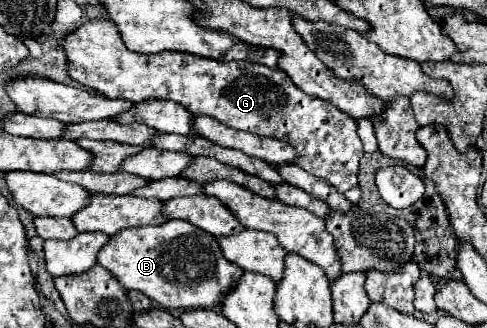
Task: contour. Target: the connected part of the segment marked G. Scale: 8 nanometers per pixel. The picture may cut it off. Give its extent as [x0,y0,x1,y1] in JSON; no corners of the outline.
[58,19,362,193]

